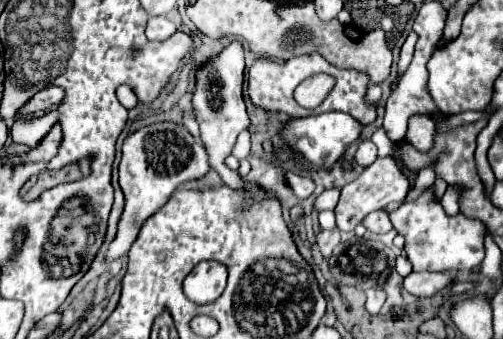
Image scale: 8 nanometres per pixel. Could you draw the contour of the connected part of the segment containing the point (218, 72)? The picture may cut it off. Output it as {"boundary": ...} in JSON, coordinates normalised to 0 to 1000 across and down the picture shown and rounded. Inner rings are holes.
{"boundary":[[[461,121],[453,145],[445,145],[437,162],[429,162],[406,204],[394,209],[390,227],[390,268],[386,268],[386,345],[398,369],[402,386],[402,416],[410,428],[417,487],[437,510],[441,534],[457,558],[469,563],[491,563],[501,575],[509,599],[521,599],[529,587],[553,587],[545,569],[521,558],[513,540],[485,534],[469,504],[457,504],[445,487],[445,469],[457,457],[469,404],[481,381],[493,381],[497,351],[485,316],[485,286],[481,286],[481,257],[485,257],[485,168],[481,168],[481,133],[473,121]]]}

